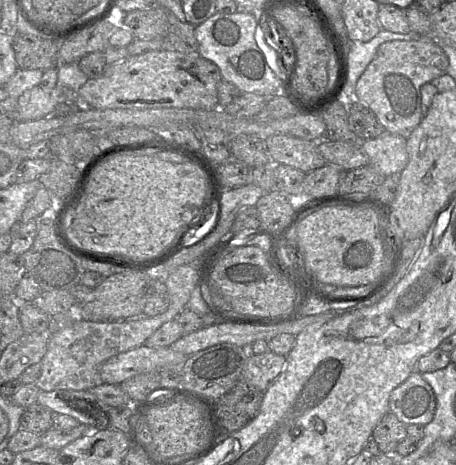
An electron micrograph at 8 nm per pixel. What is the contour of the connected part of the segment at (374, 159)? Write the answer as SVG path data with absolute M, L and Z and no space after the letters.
M384 131L377 138L361 142L369 157L369 165L382 176L399 175L406 167L406 137Z

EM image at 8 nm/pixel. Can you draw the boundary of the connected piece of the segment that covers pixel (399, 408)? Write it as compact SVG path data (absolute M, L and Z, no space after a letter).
M418 371L412 372L389 398L389 410L405 425L427 425L432 421L435 409L434 391Z

